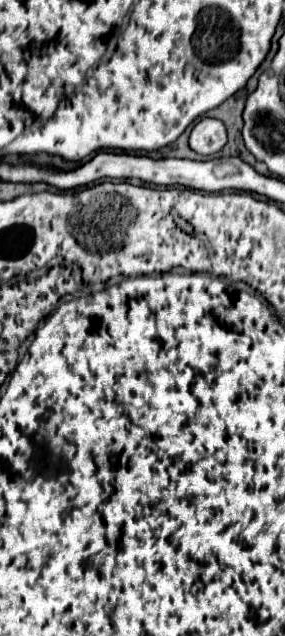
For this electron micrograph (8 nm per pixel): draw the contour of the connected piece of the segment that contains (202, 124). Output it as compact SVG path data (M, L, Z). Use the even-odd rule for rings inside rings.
M203 118L191 130L189 146L201 156L213 156L227 144L227 130L221 120Z

